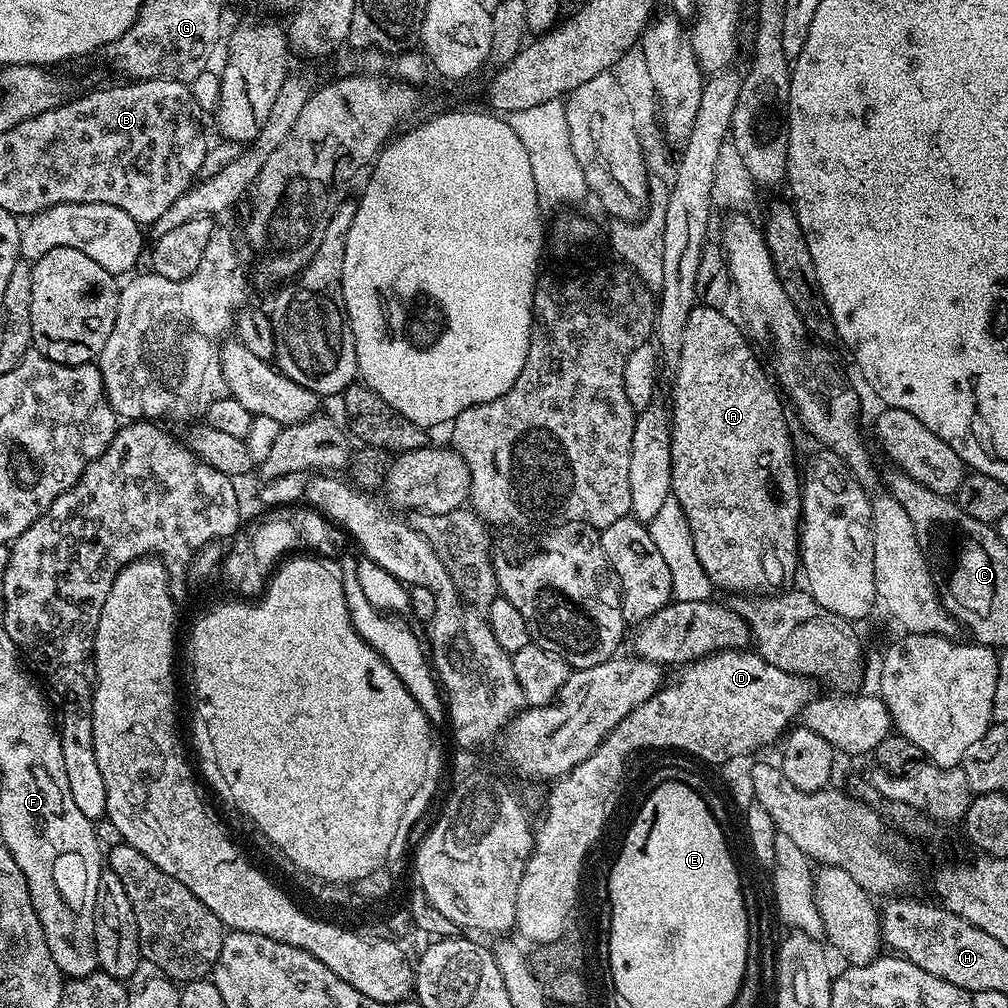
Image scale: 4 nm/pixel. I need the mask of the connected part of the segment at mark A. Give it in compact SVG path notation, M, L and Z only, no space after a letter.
M697 306L686 318L686 334L682 338L682 354L680 361L674 365L676 385L672 388L672 404L670 403L672 431L672 488L671 495L682 506L686 514L686 522L690 522L690 534L694 538L694 554L698 554L698 562L702 562L702 570L710 578L717 589L725 588L736 594L772 594L783 589L792 575L797 575L800 564L800 526L802 523L802 472L796 468L796 452L792 449L792 436L788 433L788 420L784 417L785 403L774 383L773 377L764 373L758 357L752 353L753 345L749 337L719 308Z

